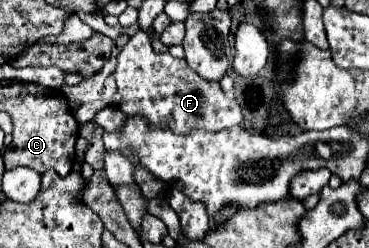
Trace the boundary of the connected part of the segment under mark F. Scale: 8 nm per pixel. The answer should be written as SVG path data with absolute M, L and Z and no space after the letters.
M145 29L129 37L121 49L113 77L117 83L115 97L81 104L74 113L79 125L91 121L95 113L105 107L117 107L129 117L145 117L153 129L173 129L173 133L191 133L193 129L223 131L243 121L239 103L227 97L217 81L205 81L185 59L177 59L169 51L157 53L151 45L151 33Z

